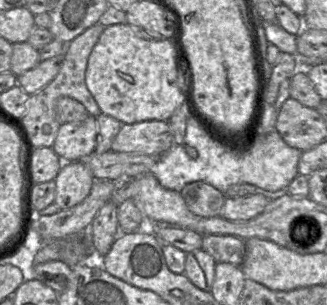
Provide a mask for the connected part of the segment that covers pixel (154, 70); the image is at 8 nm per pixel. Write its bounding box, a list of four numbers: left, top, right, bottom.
[85,23,184,124]

